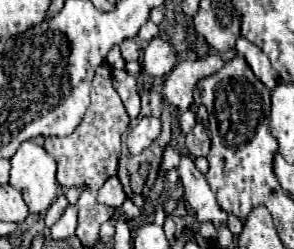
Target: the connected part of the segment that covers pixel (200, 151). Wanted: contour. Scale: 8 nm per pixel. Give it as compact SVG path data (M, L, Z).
M197 122L197 126L187 134L187 152L197 158L197 156L207 156L209 148L211 148L211 140L209 140L203 124Z

